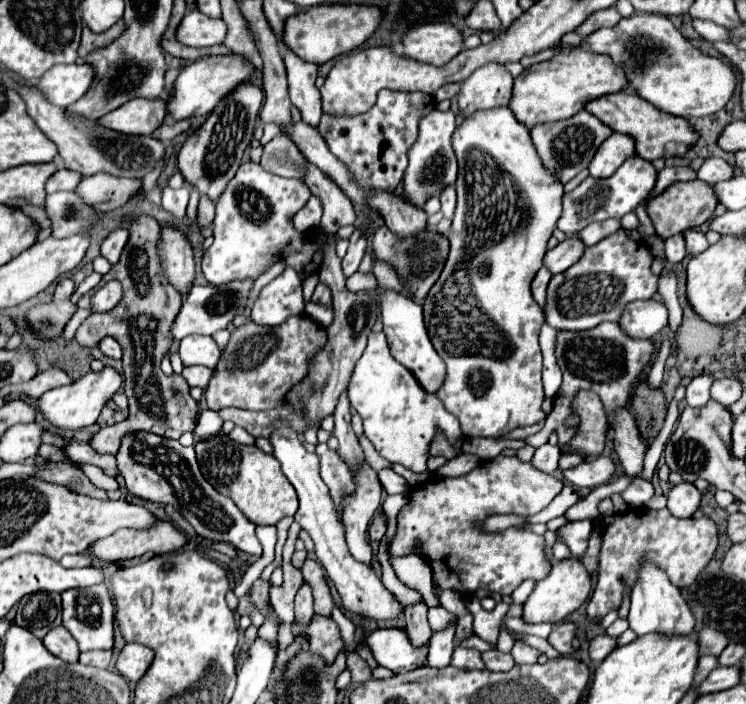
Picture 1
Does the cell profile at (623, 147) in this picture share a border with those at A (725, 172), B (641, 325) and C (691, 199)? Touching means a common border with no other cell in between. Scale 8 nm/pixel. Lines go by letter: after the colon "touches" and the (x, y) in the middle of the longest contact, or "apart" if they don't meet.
A: apart
B: apart
C: apart

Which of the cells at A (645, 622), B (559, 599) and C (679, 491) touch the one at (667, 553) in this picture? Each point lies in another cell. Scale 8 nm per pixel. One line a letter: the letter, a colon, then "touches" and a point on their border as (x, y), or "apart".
A: touches (661, 570)
B: touches (591, 591)
C: touches (678, 516)

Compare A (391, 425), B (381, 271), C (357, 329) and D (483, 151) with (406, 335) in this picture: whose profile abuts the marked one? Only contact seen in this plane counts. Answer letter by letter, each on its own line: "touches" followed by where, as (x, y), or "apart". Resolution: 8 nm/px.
A: touches (405, 366)
B: touches (383, 286)
C: touches (364, 292)
D: touches (433, 348)

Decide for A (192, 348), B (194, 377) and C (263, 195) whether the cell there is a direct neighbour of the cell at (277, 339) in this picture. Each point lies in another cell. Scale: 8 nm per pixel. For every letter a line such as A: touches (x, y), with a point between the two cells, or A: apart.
A: touches (217, 360)
B: touches (209, 380)
C: apart

